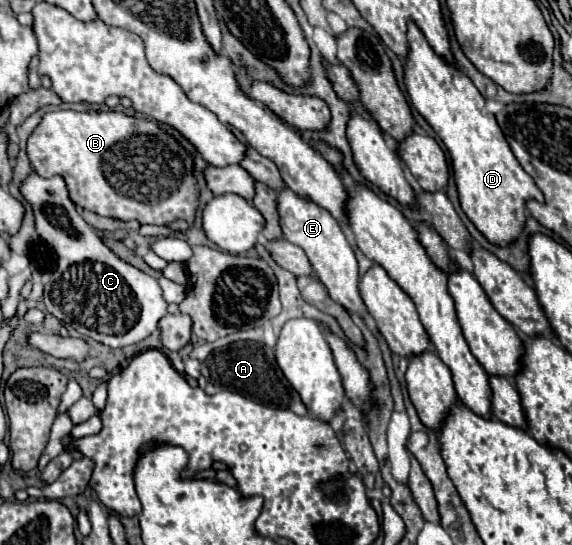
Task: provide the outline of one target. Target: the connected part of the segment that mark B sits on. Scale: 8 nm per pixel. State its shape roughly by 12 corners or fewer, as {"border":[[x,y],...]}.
{"border":[[46,112],[26,150],[100,216],[194,222],[190,154],[152,120]]}

